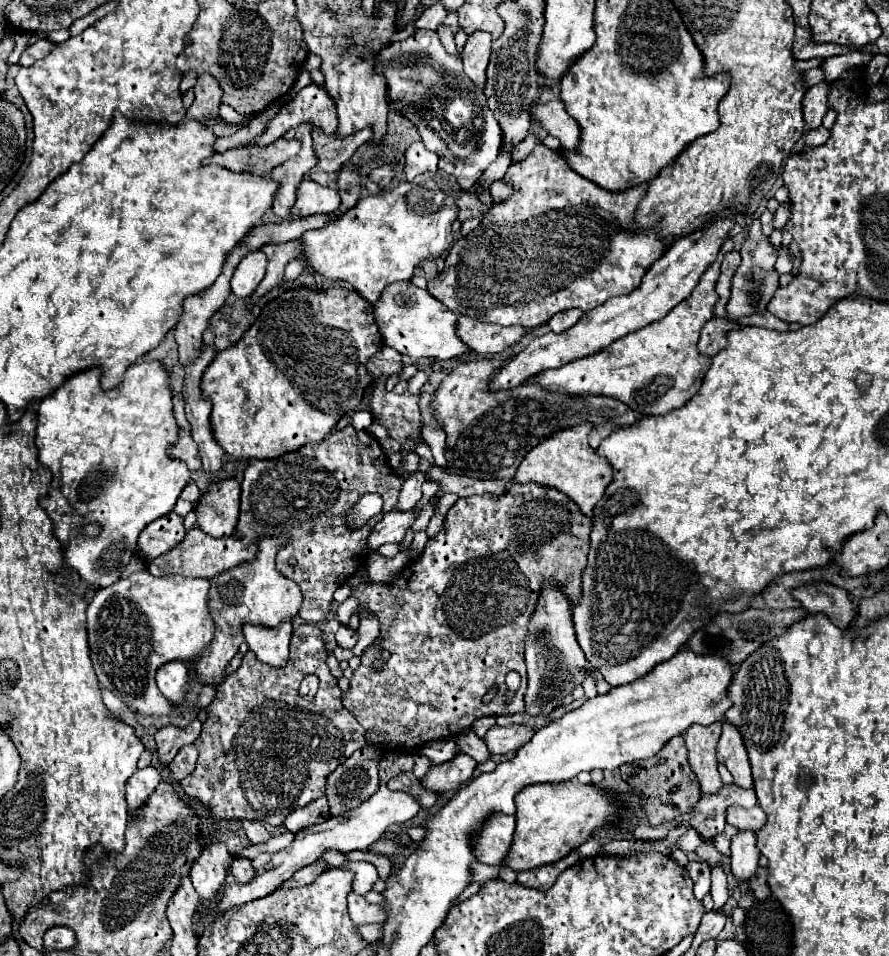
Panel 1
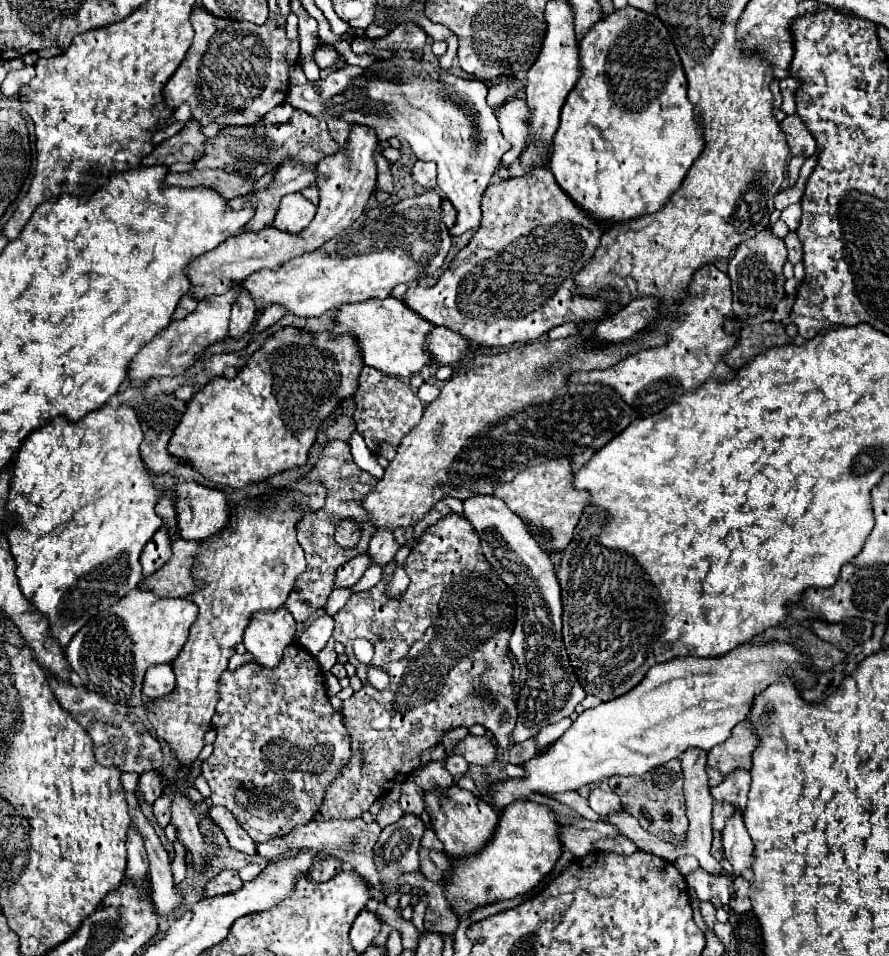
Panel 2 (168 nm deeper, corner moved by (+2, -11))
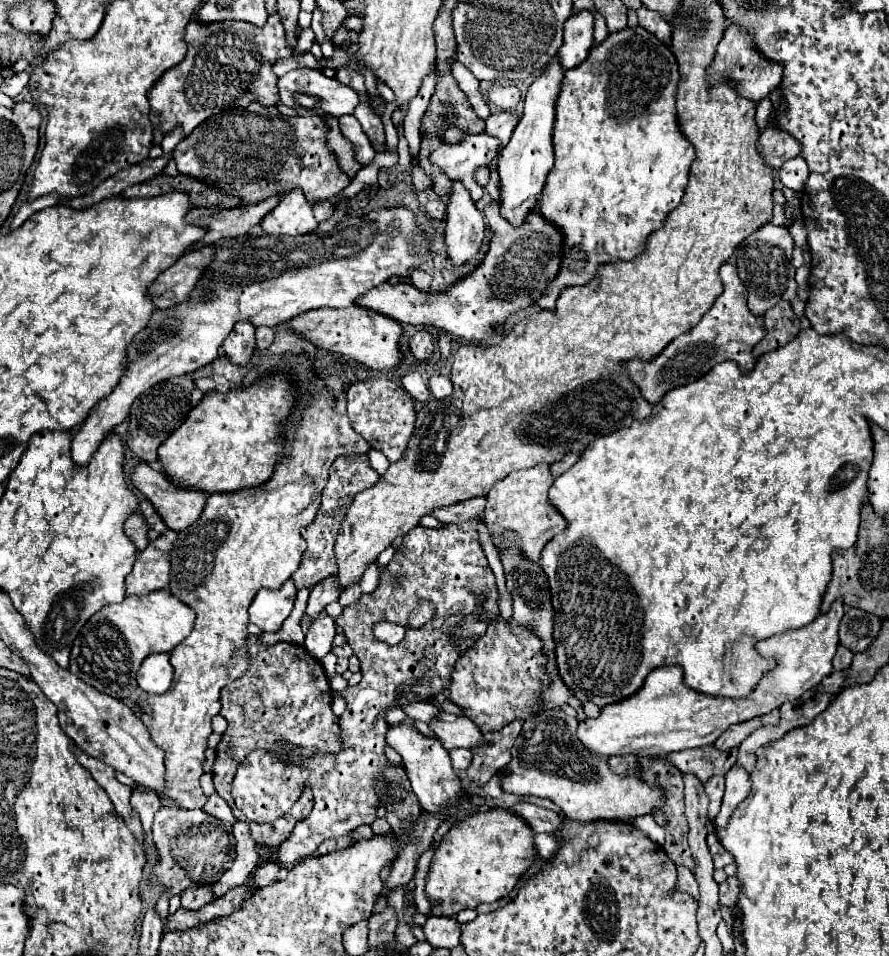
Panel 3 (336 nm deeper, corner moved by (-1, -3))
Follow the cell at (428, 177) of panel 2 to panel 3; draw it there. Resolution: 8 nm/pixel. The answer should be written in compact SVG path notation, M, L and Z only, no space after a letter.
M468 135L468 139L462 139L460 143L456 145L440 145L432 155L430 155L430 161L436 163L452 181L454 179L462 179L464 187L469 191L472 200L475 204L482 198L483 187L476 183L474 179L474 171L480 167L480 165L488 165L500 151L500 139L492 137L492 135Z

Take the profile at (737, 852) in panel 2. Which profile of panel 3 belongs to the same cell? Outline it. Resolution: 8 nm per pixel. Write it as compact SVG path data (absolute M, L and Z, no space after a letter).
M734 763L732 769L726 773L726 791L724 791L722 809L720 809L718 817L714 819L716 827L726 827L728 817L732 815L736 805L746 799L748 791L750 791L750 775L740 763Z

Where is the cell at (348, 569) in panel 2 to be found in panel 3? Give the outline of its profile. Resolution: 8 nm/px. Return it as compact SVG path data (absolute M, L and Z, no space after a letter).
M328 577L324 579L324 583L318 583L312 593L310 593L310 599L308 599L308 605L306 605L306 615L316 619L324 607L332 601L338 601L338 595L340 591L336 589L336 577Z

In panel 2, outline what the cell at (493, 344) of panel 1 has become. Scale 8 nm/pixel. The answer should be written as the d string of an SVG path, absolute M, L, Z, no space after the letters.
M435 327L427 337L427 347L433 353L435 363L443 365L455 363L471 351L471 343L463 335L457 335L447 327Z

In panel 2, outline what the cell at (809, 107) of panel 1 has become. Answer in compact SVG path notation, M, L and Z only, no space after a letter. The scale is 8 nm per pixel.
M789 115L781 121L783 131L787 133L787 143L791 147L791 155L799 155L805 153L807 157L811 157L817 149L817 139L813 139L813 133L805 127L805 123L801 123L801 119L797 119L797 115Z

